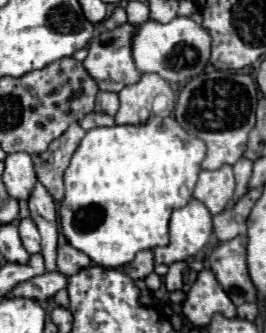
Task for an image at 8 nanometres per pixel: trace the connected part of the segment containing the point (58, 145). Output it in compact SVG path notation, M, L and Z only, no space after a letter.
M72 123L72 127L68 127L64 135L60 135L58 139L50 143L48 151L32 157L36 165L38 181L46 187L46 191L54 197L54 201L64 199L64 179L62 177L84 135L86 131L78 123Z

